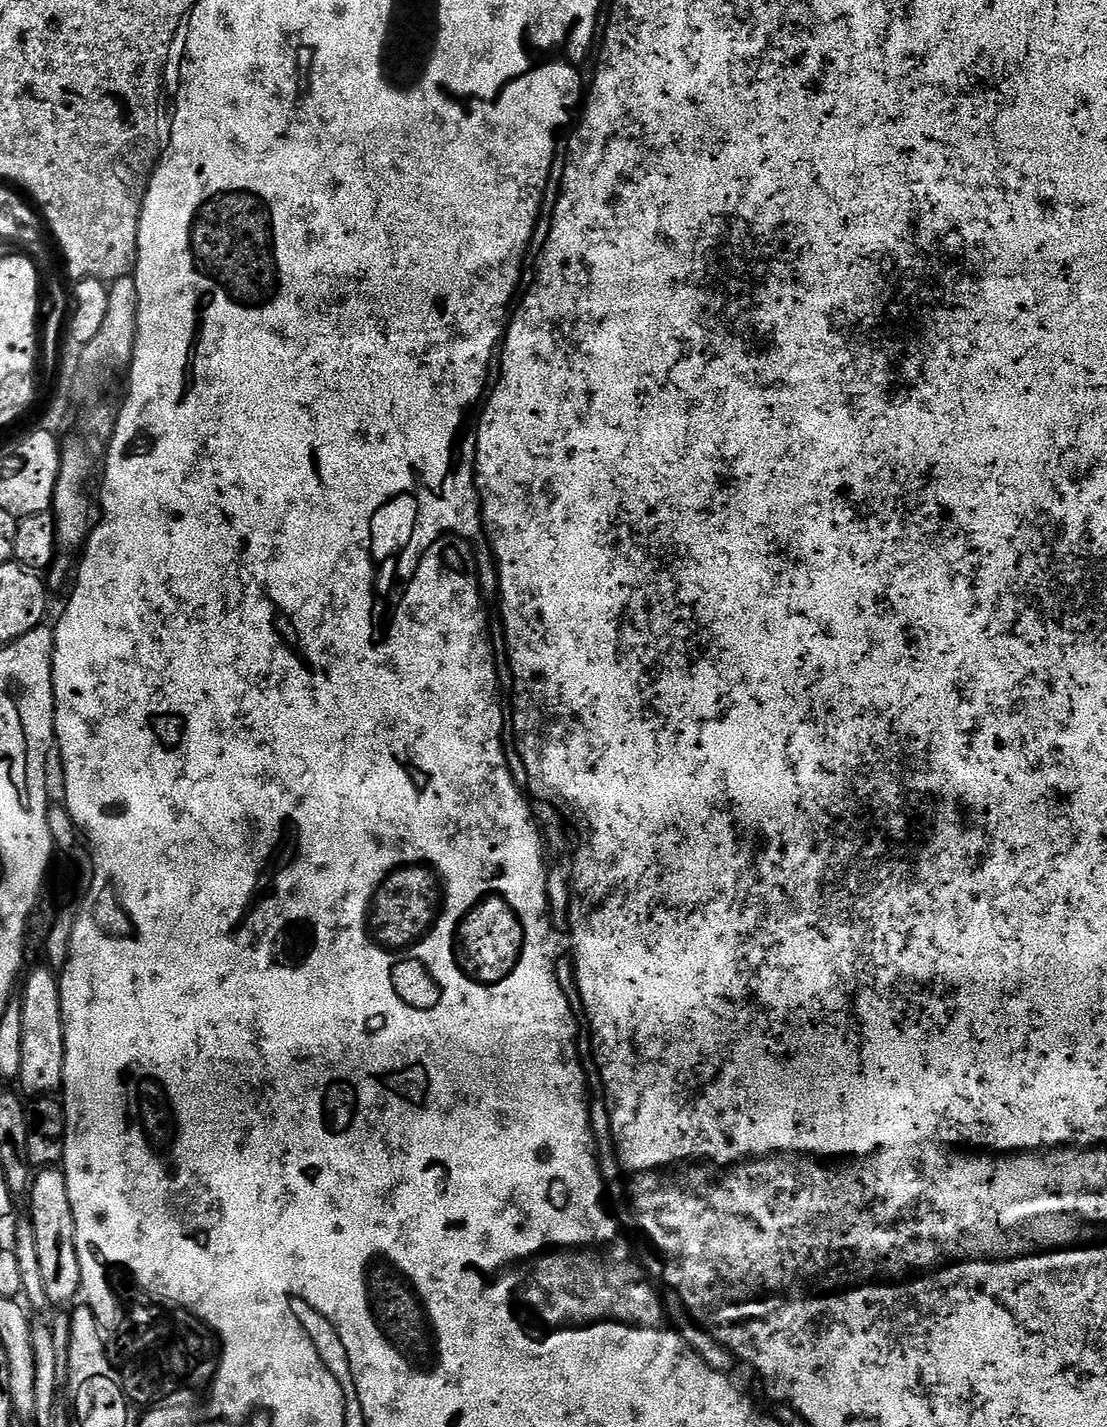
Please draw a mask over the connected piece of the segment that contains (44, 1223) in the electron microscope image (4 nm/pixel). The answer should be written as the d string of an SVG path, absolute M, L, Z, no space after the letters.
M59 1167L41 1168L32 1177L32 1190L26 1197L32 1203L30 1219L37 1236L38 1261L42 1268L43 1289L49 1305L68 1304L81 1295L80 1267L76 1249L74 1210L70 1206L70 1190L66 1190L66 1178Z

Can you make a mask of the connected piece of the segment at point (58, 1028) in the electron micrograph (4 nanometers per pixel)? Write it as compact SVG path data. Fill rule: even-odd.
M47 966L36 968L26 976L22 980L24 993L18 996L22 1010L22 1070L18 1077L21 1088L19 1091L28 1098L52 1098L64 1087L66 1062L60 981L57 973Z

